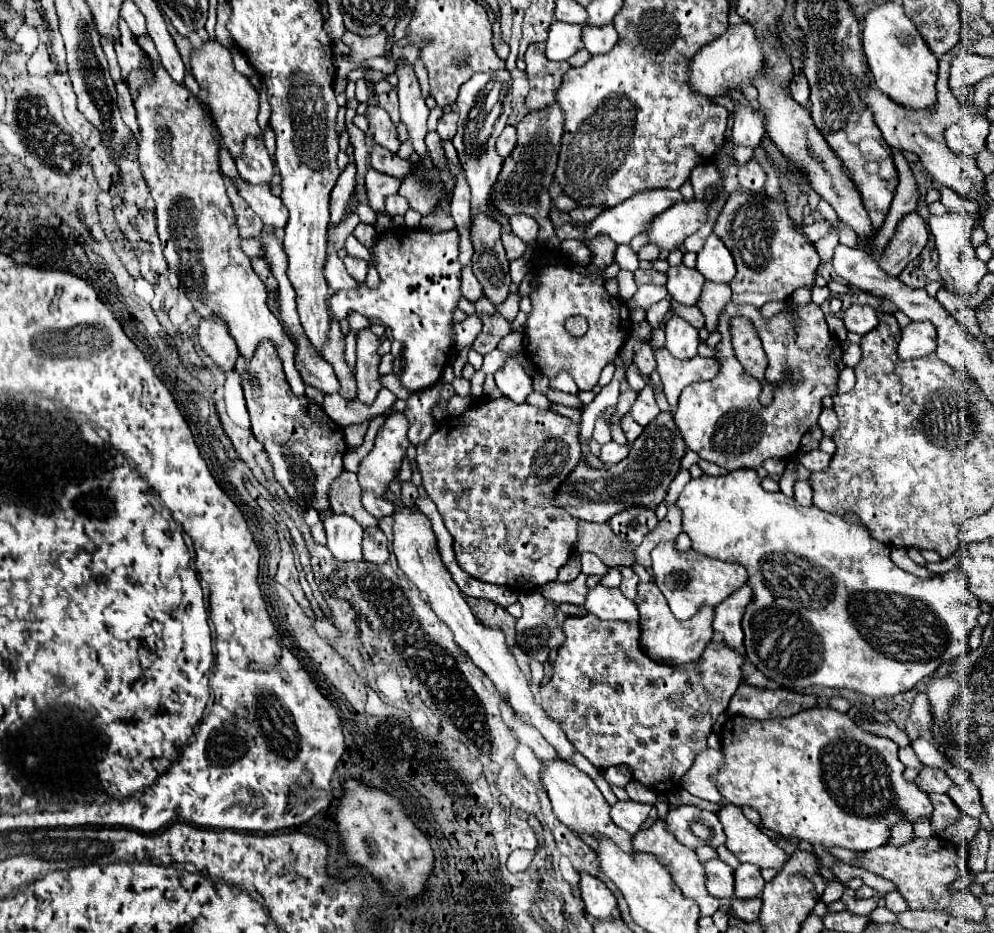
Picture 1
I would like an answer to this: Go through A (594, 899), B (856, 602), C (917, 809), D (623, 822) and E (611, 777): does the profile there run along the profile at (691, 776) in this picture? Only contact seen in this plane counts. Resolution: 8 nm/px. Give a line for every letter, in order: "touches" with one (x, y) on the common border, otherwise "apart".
A: apart
B: apart
C: touches (715, 774)
D: apart
E: apart

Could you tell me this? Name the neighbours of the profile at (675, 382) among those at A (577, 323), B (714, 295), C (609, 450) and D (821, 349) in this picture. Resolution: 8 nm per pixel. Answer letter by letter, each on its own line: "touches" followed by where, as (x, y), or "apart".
A: apart
B: apart
C: apart
D: touches (698, 381)

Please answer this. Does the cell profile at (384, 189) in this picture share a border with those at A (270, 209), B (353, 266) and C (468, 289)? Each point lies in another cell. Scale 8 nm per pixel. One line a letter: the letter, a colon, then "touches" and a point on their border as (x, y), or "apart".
A: apart
B: apart
C: apart

